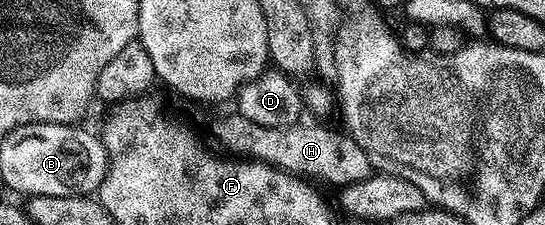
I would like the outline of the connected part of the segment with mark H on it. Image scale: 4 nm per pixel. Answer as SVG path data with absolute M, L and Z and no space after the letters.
M232 112L232 115L217 122L214 132L231 149L231 153L270 163L271 166L308 180L324 180L335 188L343 188L372 176L373 161L354 139L340 130L336 132L322 126L304 125L266 129L264 125L254 124L238 112Z

